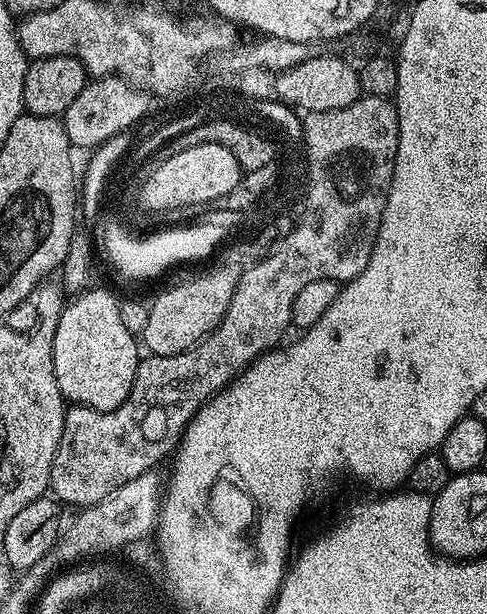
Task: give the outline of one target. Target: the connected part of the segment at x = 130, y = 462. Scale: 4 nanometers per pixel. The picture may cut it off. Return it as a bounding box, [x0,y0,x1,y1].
[49,96,399,508]

